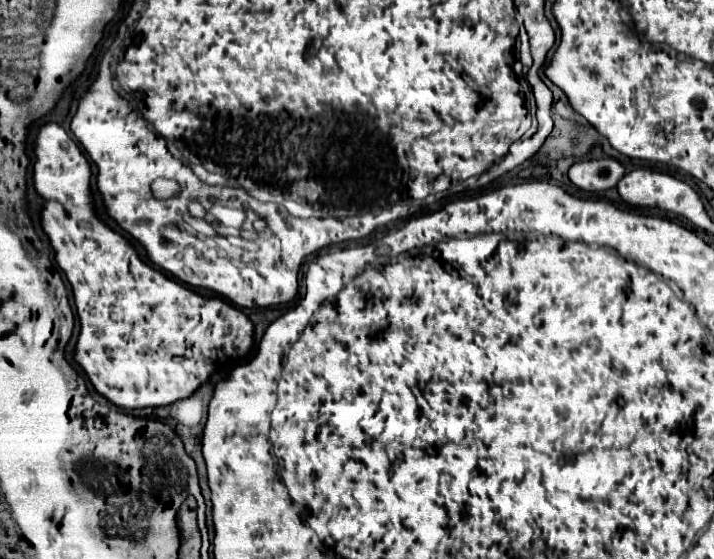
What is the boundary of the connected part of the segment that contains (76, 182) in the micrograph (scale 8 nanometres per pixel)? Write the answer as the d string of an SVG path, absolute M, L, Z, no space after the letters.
M57 123L43 125L35 143L35 157L35 191L45 197L41 225L51 239L57 265L65 271L73 287L81 323L75 361L103 397L123 409L169 405L193 395L193 391L209 379L215 371L215 365L211 363L213 357L235 357L235 349L241 349L241 357L247 355L253 345L253 323L245 313L225 299L201 295L141 261L135 247L97 215L91 195L89 161L65 129Z

